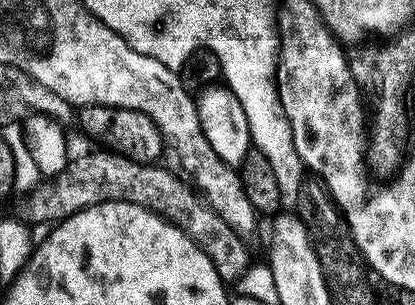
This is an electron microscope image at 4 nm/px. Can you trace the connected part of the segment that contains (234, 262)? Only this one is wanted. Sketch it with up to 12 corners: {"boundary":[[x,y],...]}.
{"boundary":[[88,153],[27,194],[29,222],[111,201],[181,229],[225,283],[245,240],[183,176]]}

